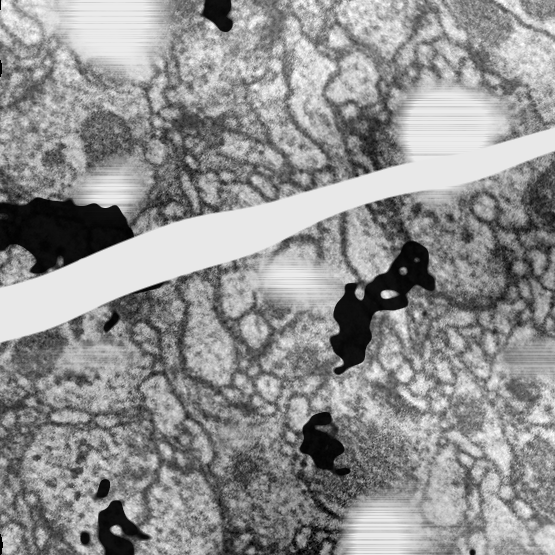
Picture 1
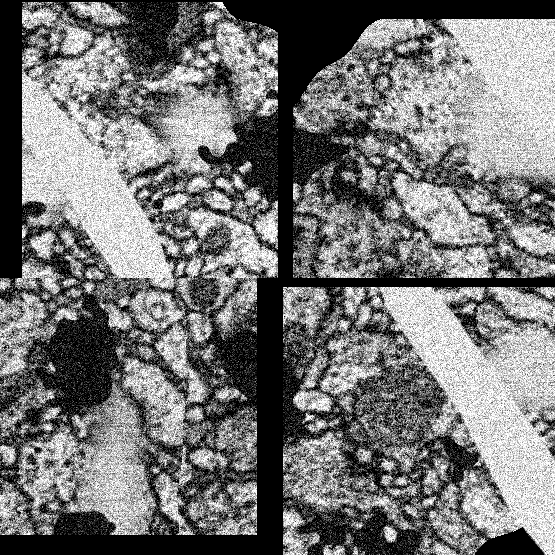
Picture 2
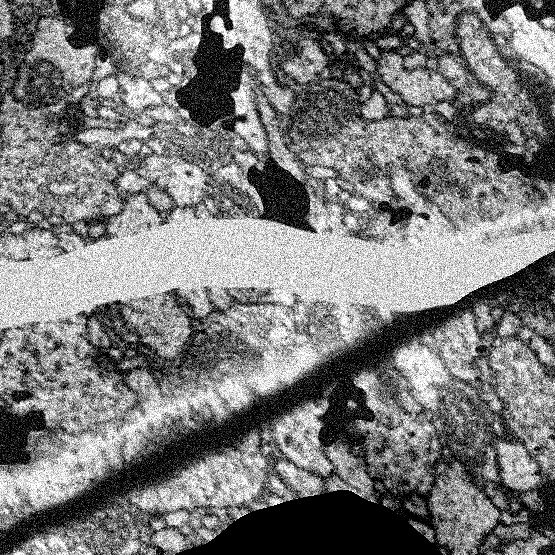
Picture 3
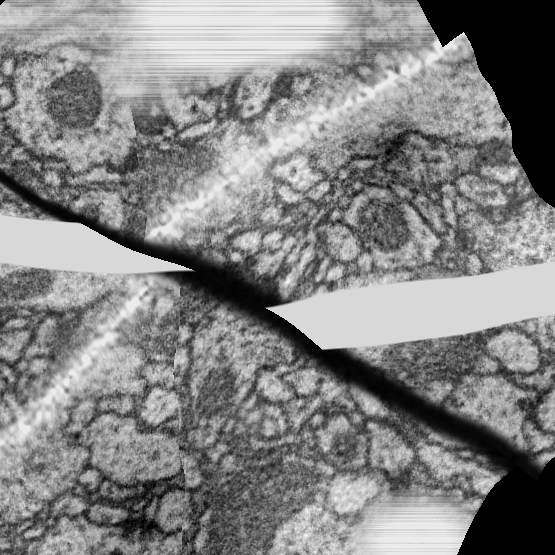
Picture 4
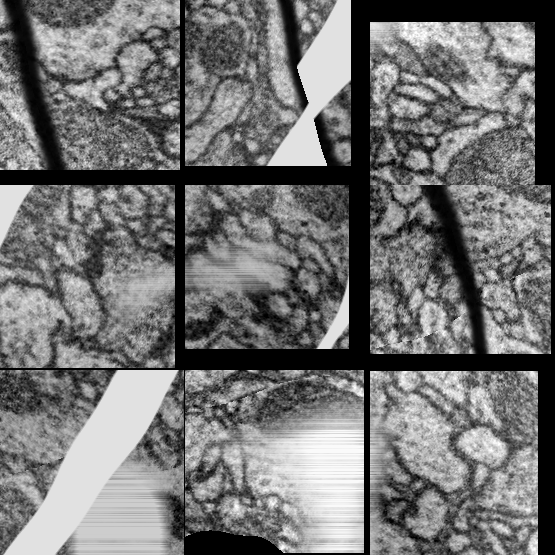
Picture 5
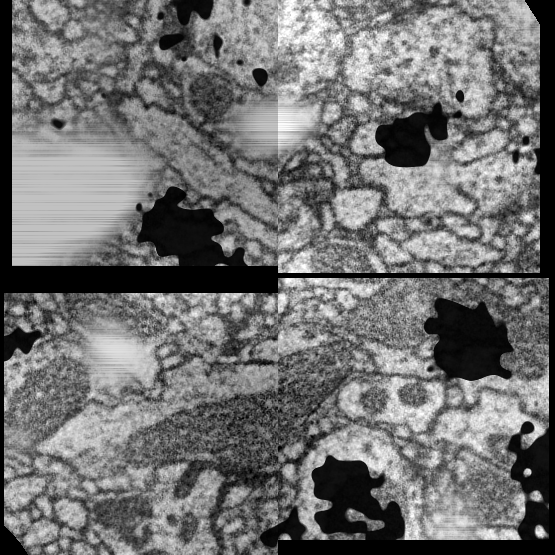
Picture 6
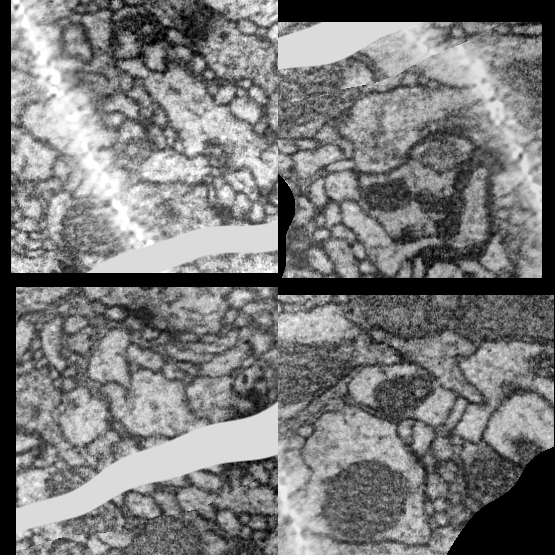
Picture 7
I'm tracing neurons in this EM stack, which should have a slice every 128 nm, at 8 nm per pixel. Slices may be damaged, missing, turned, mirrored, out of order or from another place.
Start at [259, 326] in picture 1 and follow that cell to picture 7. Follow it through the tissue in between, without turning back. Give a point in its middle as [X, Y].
[143, 506]

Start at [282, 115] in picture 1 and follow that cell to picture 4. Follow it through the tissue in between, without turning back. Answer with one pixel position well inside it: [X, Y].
[10, 277]

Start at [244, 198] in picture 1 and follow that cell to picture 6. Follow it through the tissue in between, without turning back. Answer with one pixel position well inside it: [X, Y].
[437, 244]

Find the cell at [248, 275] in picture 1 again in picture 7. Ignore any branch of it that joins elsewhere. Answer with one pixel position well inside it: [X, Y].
[86, 417]

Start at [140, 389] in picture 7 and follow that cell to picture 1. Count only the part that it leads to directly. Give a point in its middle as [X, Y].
[210, 355]

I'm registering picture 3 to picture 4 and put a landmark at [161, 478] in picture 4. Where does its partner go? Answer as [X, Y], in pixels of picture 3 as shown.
[148, 341]

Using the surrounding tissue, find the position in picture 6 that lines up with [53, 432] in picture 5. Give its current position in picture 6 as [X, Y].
[98, 436]

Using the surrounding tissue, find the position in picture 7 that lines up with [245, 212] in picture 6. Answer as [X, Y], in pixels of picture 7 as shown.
[220, 146]

